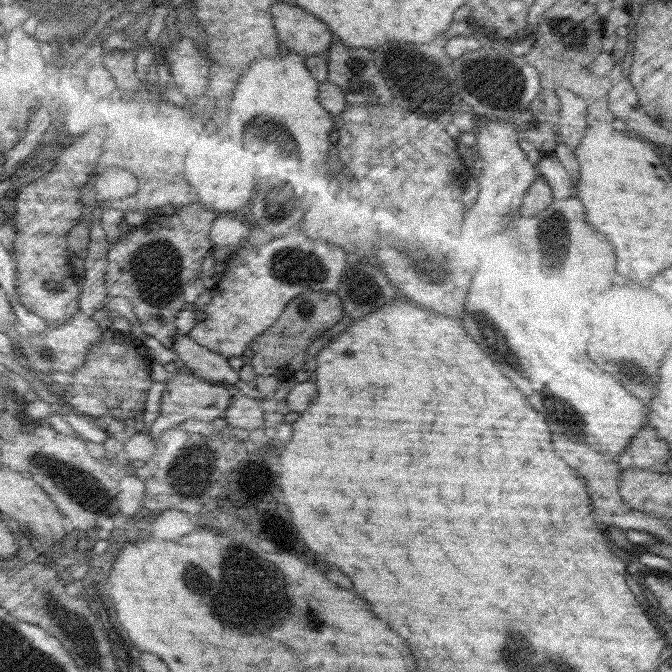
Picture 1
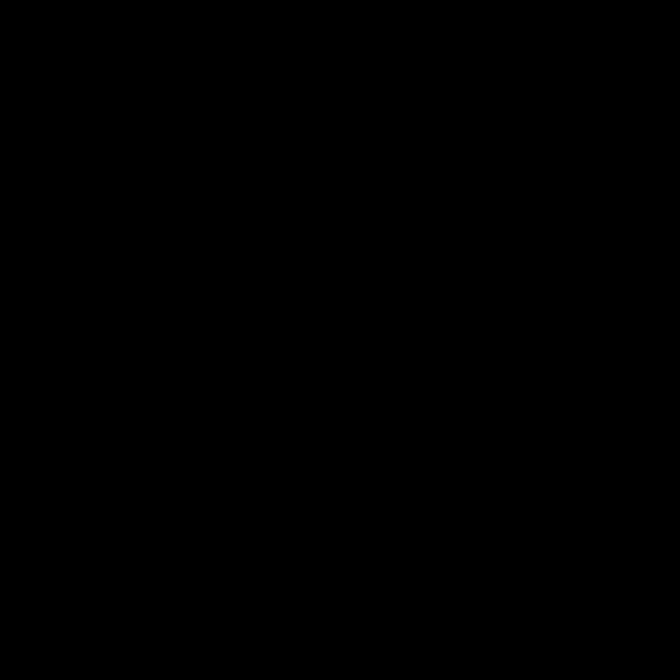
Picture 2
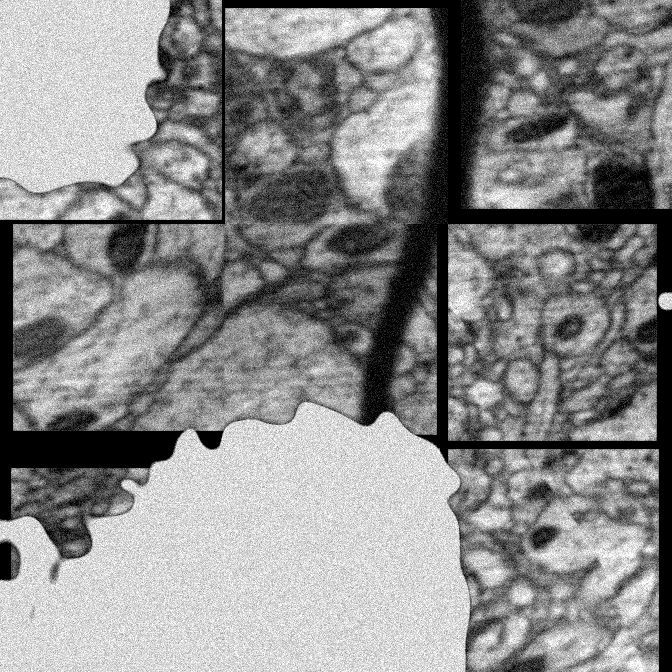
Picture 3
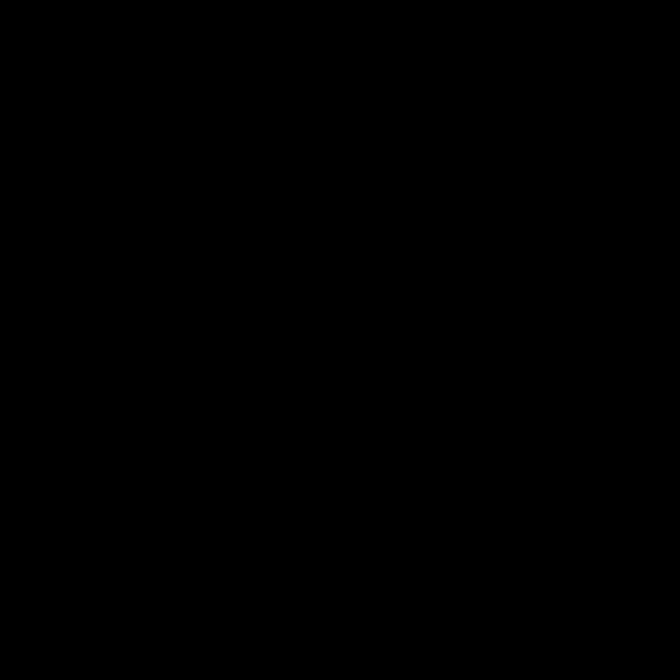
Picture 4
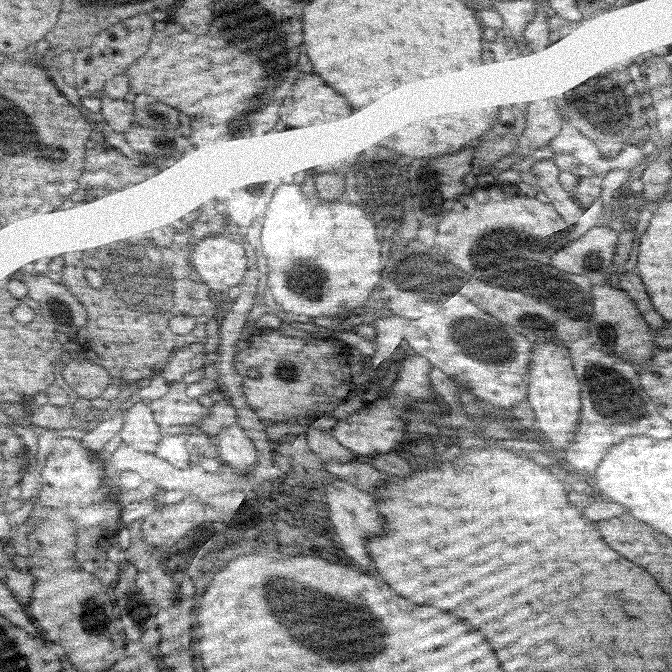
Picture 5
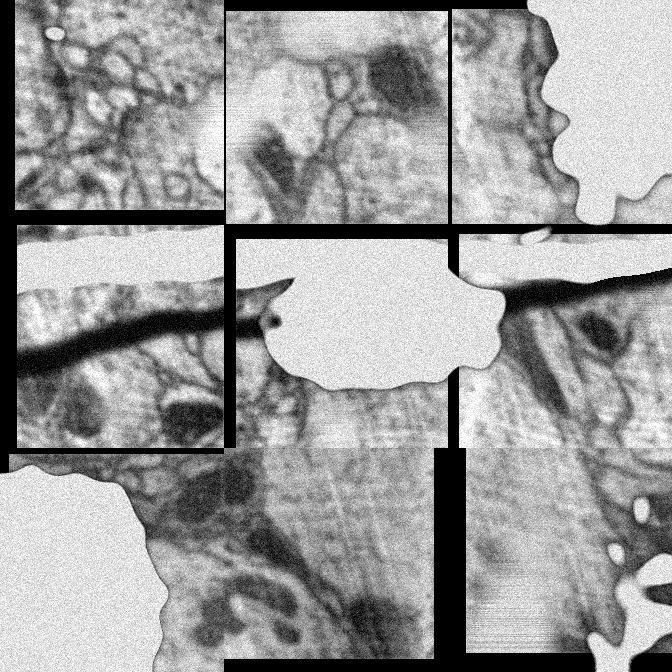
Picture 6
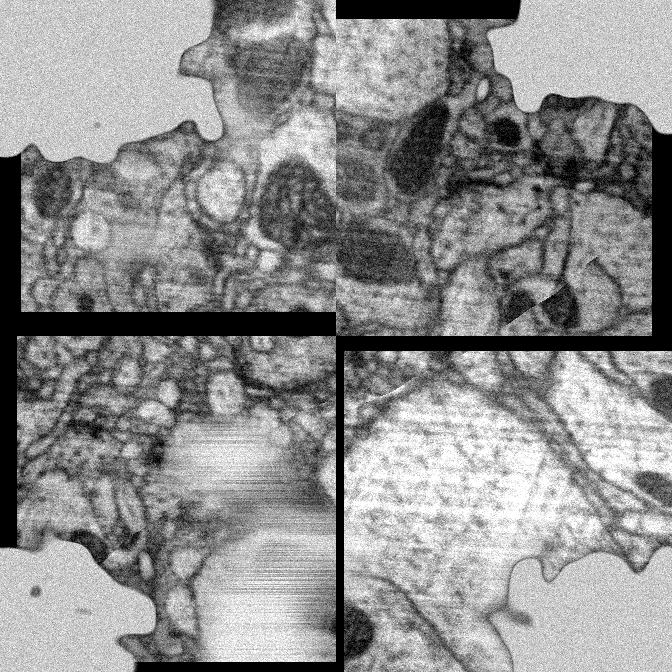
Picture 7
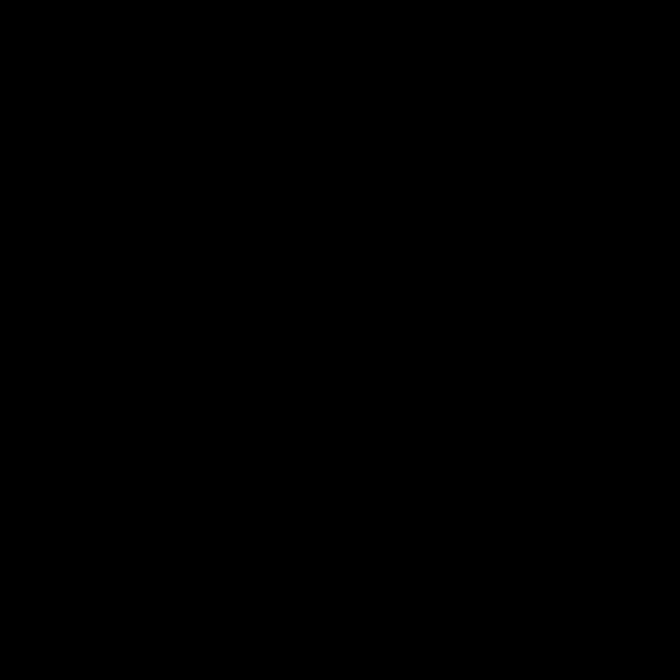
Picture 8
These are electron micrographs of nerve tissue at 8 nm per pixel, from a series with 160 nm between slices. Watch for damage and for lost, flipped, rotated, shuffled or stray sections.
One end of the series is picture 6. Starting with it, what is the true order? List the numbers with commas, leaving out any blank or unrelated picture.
6, 1, 3, 7, 5

